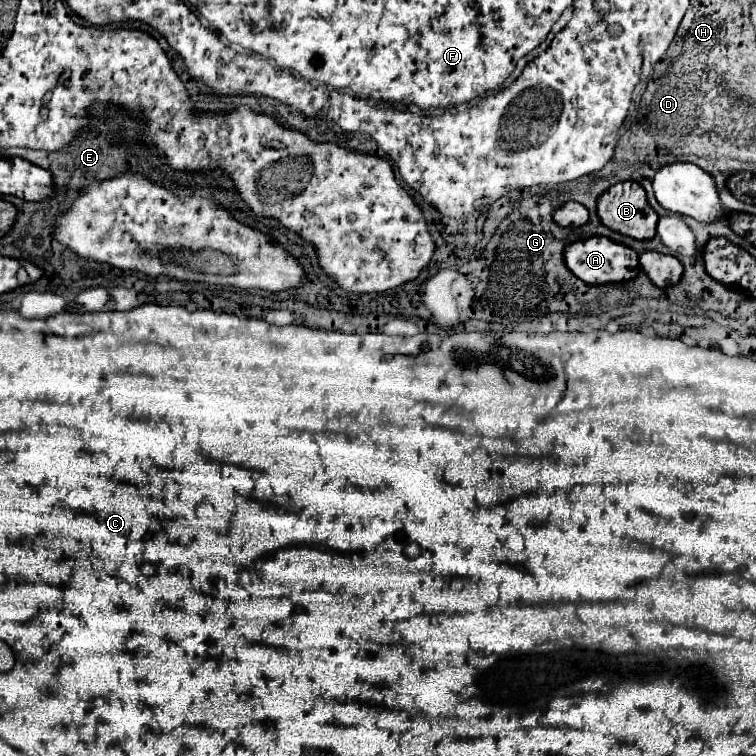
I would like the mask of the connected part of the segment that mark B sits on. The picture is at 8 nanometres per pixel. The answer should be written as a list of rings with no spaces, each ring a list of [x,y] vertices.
[[[619,182],[601,194],[597,202],[601,222],[635,240],[655,238],[657,212],[649,206],[645,190],[637,182]]]

